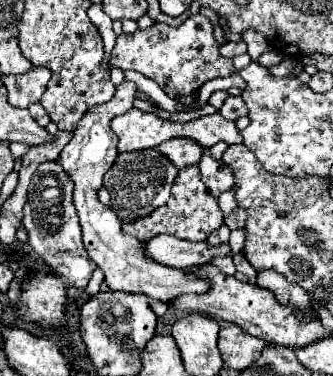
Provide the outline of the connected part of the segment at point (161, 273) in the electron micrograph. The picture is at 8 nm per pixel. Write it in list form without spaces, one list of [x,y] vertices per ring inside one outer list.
[[[124,81],[122,85],[116,87],[114,99],[98,107],[90,107],[82,117],[82,121],[78,123],[78,129],[74,131],[70,143],[64,147],[62,155],[58,157],[58,163],[74,183],[74,205],[80,217],[84,245],[90,251],[90,259],[104,271],[108,287],[112,291],[124,291],[124,293],[144,293],[152,299],[170,303],[186,293],[206,293],[210,289],[210,281],[202,277],[194,277],[192,271],[186,273],[184,269],[166,267],[150,259],[146,255],[144,243],[138,241],[136,237],[126,237],[126,233],[122,233],[120,229],[122,221],[118,219],[118,215],[110,207],[98,201],[98,189],[102,189],[102,177],[118,157],[118,137],[111,130],[110,121],[132,107],[136,99],[136,91],[138,89],[134,83]]]

